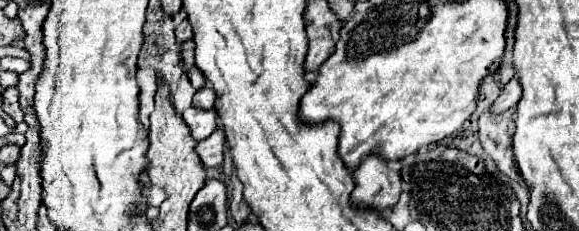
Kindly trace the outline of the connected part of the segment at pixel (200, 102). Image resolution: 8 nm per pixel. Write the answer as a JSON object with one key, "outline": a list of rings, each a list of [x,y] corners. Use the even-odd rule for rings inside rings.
{"outline":[[[205,84],[201,90],[195,92],[193,96],[193,106],[195,108],[201,108],[201,110],[209,110],[209,108],[215,108],[215,90]]]}

